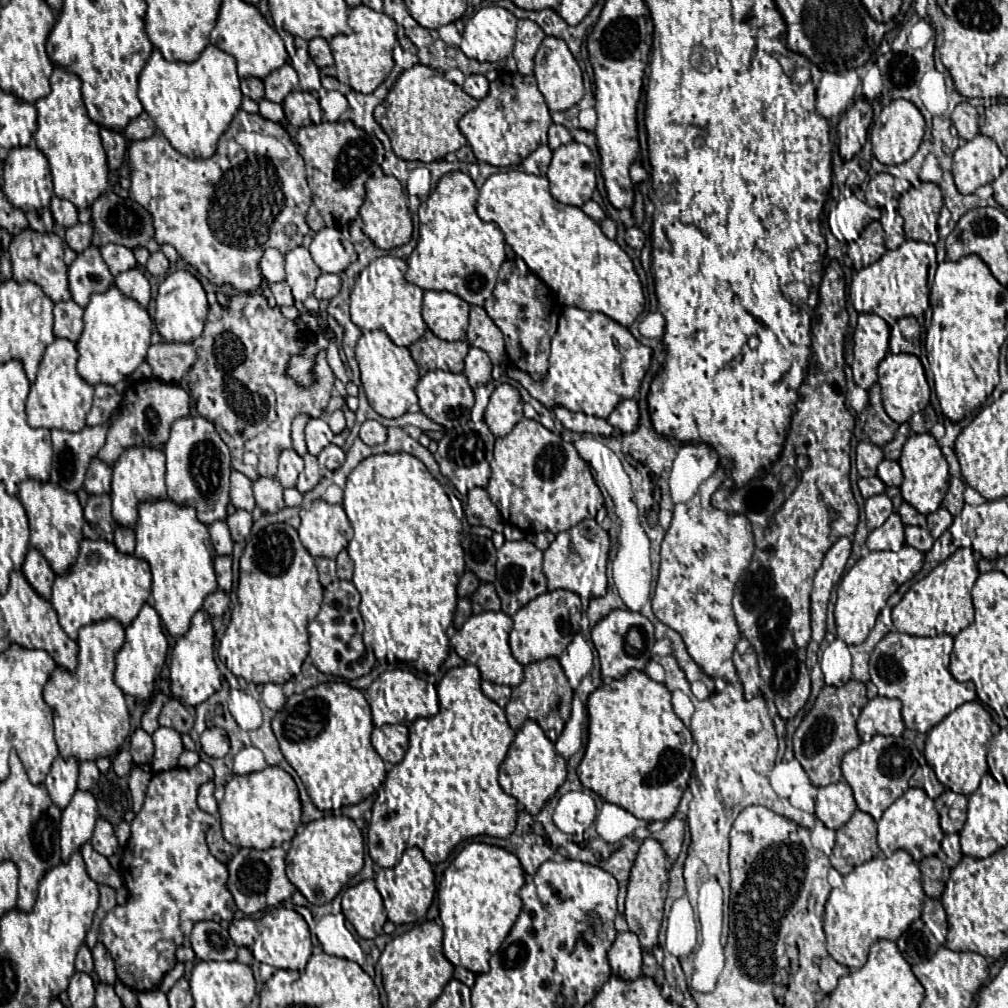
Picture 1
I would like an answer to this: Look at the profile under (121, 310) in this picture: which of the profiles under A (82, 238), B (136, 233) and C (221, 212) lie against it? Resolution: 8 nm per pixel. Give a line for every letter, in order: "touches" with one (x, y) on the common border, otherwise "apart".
A: apart
B: apart
C: apart

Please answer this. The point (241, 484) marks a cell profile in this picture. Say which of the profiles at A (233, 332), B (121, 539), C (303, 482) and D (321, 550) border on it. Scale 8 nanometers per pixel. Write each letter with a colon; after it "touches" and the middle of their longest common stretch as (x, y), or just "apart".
A: touches (243, 474)
B: apart
C: apart
D: apart

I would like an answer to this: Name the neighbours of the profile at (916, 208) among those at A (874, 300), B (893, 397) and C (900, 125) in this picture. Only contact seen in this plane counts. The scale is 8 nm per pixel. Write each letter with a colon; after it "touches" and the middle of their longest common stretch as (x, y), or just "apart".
A: touches (920, 240)
B: apart
C: apart

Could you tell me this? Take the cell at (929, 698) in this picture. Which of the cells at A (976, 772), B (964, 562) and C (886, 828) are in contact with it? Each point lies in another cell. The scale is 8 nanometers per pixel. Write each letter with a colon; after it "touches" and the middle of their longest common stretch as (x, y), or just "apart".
A: touches (948, 714)
B: touches (923, 635)
C: apart

